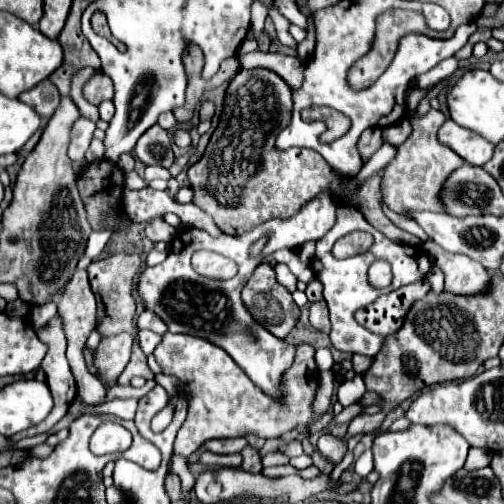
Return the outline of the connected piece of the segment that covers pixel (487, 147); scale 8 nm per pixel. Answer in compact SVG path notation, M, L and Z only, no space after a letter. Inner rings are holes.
M445 121L437 133L439 143L447 145L449 149L453 149L461 159L465 159L469 165L485 165L491 155L495 145L481 139L477 133L459 127L455 121Z

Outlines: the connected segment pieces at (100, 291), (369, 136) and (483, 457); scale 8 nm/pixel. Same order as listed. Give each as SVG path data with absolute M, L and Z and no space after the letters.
M111 255L107 259L97 259L91 263L91 289L99 295L97 303L97 331L101 335L117 335L117 333L135 333L133 331L133 315L137 309L133 297L133 277L139 273L141 259L139 255Z
M365 129L359 137L359 153L363 157L363 161L367 161L379 147L383 145L381 141L381 129Z
M469 449L469 457L465 463L465 469L481 469L491 463L491 451L487 449Z

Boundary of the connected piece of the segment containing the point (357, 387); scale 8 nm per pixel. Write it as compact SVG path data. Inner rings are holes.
M355 375L351 381L343 381L339 391L337 391L337 397L339 397L339 403L343 407L349 407L353 403L357 403L365 393L365 381L361 375Z

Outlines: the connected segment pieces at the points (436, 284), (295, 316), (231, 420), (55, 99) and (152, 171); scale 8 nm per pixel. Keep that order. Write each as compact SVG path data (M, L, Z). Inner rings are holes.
M433 267L433 269L427 273L427 279L429 279L433 291L441 291L441 289L443 289L443 271L441 271L439 267Z
M269 263L255 269L241 293L241 299L257 323L279 339L287 337L301 315L291 293L277 283L275 271Z
M165 333L153 355L165 375L179 379L177 393L183 393L189 399L187 419L175 439L175 453L181 453L185 457L195 453L209 439L243 437L247 433L271 439L281 437L295 427L305 427L315 419L313 401L319 381L313 357L315 349L311 345L295 347L295 359L289 371L283 375L279 397L271 397L261 391L229 357L229 353L201 337Z
M45 79L37 87L33 87L31 91L21 93L19 99L23 103L27 103L29 107L33 107L41 117L49 119L53 115L53 111L57 109L61 95L57 93L57 87L49 79Z
M147 167L145 169L145 181L149 183L153 179L165 179L165 181L169 181L171 173L165 167Z

